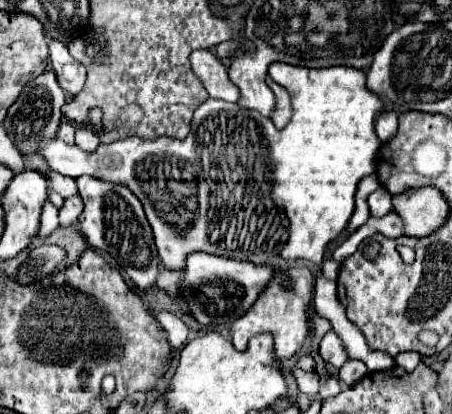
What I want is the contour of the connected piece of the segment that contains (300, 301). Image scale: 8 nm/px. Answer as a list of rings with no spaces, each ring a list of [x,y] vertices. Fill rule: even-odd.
[[[276,267],[278,273],[274,275],[274,281],[266,287],[266,293],[258,297],[254,303],[254,309],[250,309],[246,315],[242,315],[232,325],[232,343],[236,349],[246,349],[246,343],[250,337],[270,331],[274,335],[274,347],[278,359],[292,359],[298,355],[298,351],[310,341],[310,319],[308,319],[308,307],[314,295],[314,275],[308,267]]]

